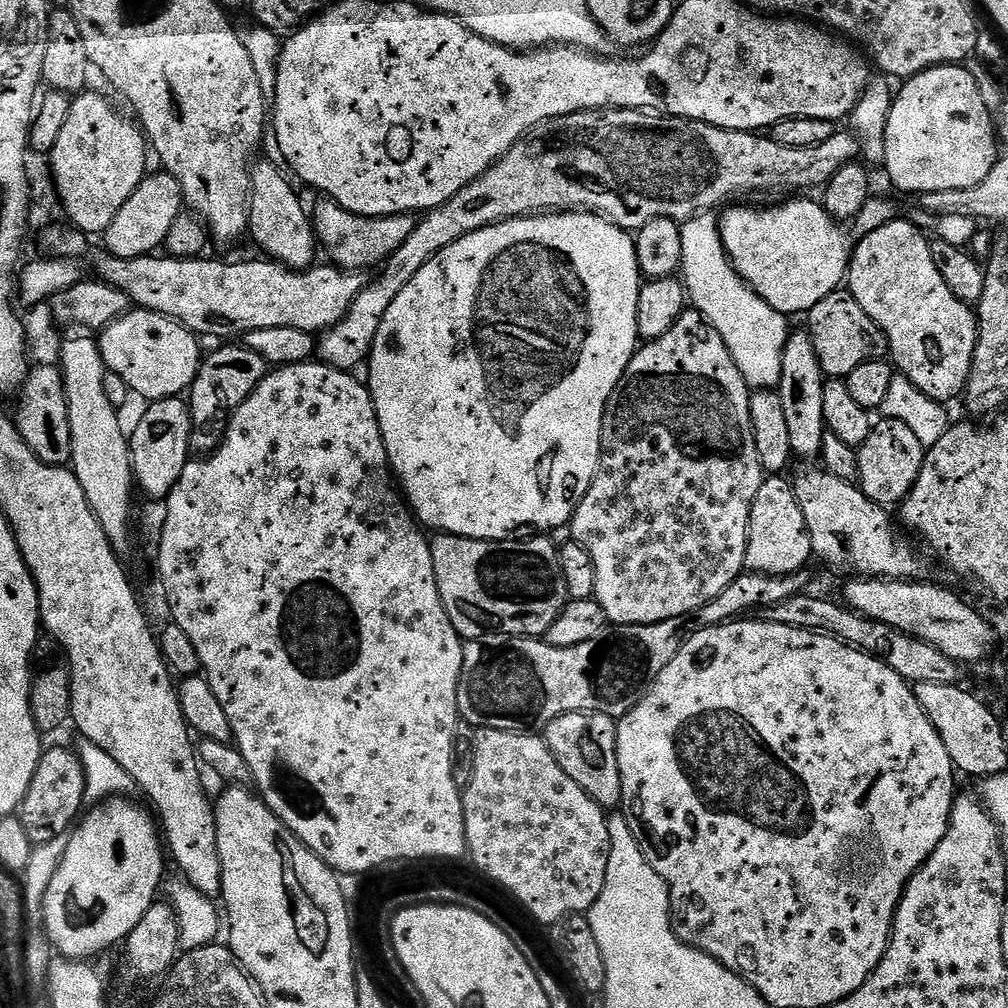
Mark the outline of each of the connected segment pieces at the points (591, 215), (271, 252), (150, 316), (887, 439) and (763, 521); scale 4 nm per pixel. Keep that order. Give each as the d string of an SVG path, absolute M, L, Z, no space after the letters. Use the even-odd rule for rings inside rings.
M565 210L563 212L546 212L543 214L533 214L531 216L516 216L513 220L503 220L497 224L486 226L482 230L474 230L474 234L466 234L466 238L458 238L458 242L450 242L390 302L390 310L382 318L382 326L378 326L378 334L372 343L372 352L368 355L366 369L366 383L368 393L372 395L374 410L378 418L378 426L382 430L382 438L386 446L386 454L391 471L410 505L413 516L425 529L433 528L431 531L436 534L447 534L450 536L465 536L475 540L507 540L519 528L536 528L532 530L548 530L544 528L560 528L571 521L576 513L577 506L582 502L586 490L590 490L594 474L600 465L600 435L602 434L602 422L604 421L604 411L608 405L608 399L614 394L626 366L630 366L632 355L635 354L640 340L640 331L638 330L638 294L642 283L642 273L638 258L636 257L636 242L631 231L619 228L613 220L608 220L605 216L598 216L594 212L585 212L583 210Z
M265 158L258 159L250 168L252 191L248 194L248 232L250 236L260 243L260 248L265 257L271 258L275 263L285 264L287 268L303 270L311 268L317 263L316 248L318 241L310 219L309 209L304 209L301 194L294 193L293 188L285 183L285 179L278 174L278 169L271 165Z
M133 307L125 312L123 316L110 322L98 336L105 369L118 374L118 378L122 378L122 382L126 382L128 390L138 391L150 402L165 400L171 396L180 398L191 389L202 359L199 342L201 343L197 333L192 332L189 328L182 327L174 318L137 307Z
M887 418L873 423L870 438L860 445L856 457L858 458L858 486L876 504L885 506L899 505L908 494L918 474L922 470L922 462L926 449L922 442L918 442L914 430L906 426L901 420L890 420ZM893 504L893 505L892 505Z
M780 474L769 475L762 482L758 494L754 494L744 559L745 569L749 572L789 576L807 569L808 559L813 559L810 534L806 530L806 518L802 518L802 506L796 497L796 489L791 479L783 480L784 478Z

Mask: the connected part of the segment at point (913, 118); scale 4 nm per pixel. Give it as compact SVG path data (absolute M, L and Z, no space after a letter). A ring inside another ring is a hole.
M942 64L935 68L928 68L924 72L919 72L914 77L903 81L904 89L895 93L892 101L892 109L890 110L890 118L886 122L886 154L882 165L883 171L888 171L888 176L892 179L892 184L896 188L901 188L904 192L916 192L915 194L923 194L926 192L937 192L938 190L966 190L970 186L978 186L978 182L982 182L982 178L986 178L986 174L990 174L990 170L994 170L998 159L998 151L996 152L996 144L998 145L998 128L994 123L993 109L986 106L986 102L982 102L982 94L978 90L978 82L974 82L974 78L969 74L967 67L960 64Z

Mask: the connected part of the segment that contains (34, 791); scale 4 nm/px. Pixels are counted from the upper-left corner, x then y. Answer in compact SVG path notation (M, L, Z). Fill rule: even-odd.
M64 748L45 749L26 798L18 809L18 819L34 846L45 844L64 836L73 827L85 802L85 770L79 755Z

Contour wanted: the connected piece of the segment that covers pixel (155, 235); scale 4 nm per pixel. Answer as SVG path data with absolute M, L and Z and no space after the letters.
M163 170L157 172L157 176L145 175L138 190L126 198L126 206L114 214L114 222L110 222L110 226L102 233L103 247L110 255L129 260L150 256L163 249L166 234L170 234L170 226L174 223L174 218L178 218L185 203L179 182Z

